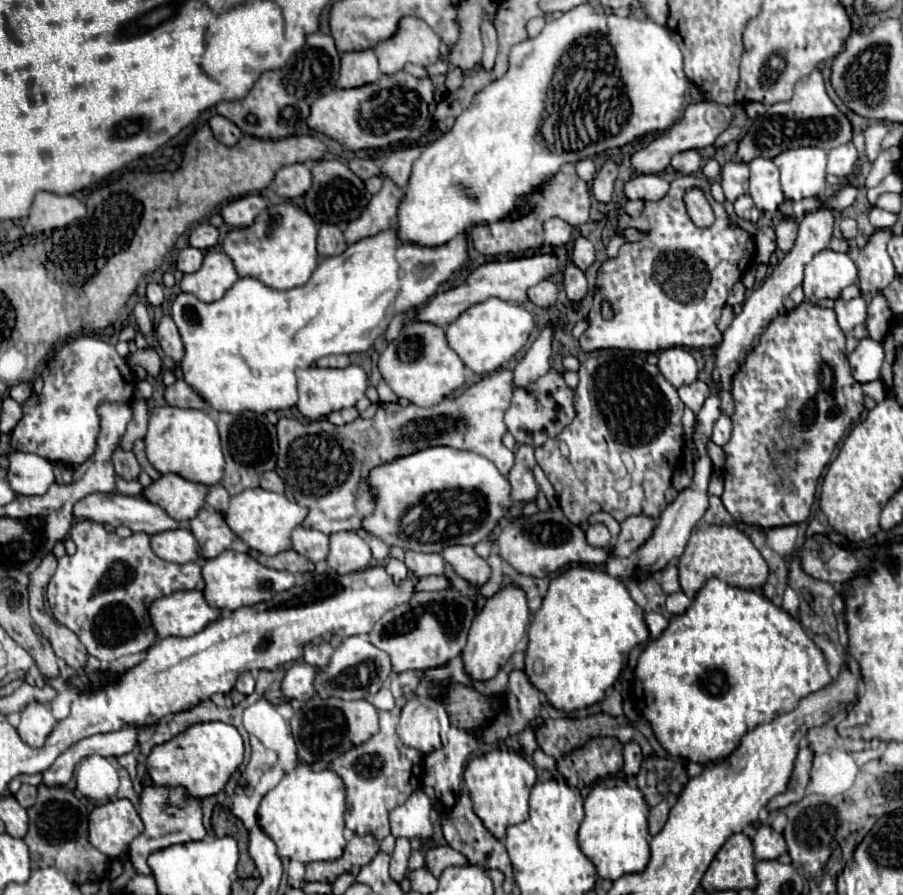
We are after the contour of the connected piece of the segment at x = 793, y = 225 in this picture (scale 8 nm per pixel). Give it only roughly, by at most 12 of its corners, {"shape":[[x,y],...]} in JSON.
{"shape":[[783,218],[777,230],[777,246],[789,252],[797,238],[799,224]]}

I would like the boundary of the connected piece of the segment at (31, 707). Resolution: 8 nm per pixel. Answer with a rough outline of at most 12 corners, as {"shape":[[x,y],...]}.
{"shape":[[29,702],[17,732],[29,746],[45,744],[57,720],[51,708]]}

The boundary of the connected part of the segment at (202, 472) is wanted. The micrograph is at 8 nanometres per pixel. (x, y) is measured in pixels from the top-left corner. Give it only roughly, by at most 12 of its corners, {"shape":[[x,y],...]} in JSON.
{"shape":[[153,408],[147,460],[161,474],[217,484],[211,414]]}

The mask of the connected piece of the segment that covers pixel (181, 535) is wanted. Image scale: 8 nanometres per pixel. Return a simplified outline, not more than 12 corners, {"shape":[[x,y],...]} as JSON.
{"shape":[[191,530],[151,536],[151,548],[167,562],[201,562]]}

